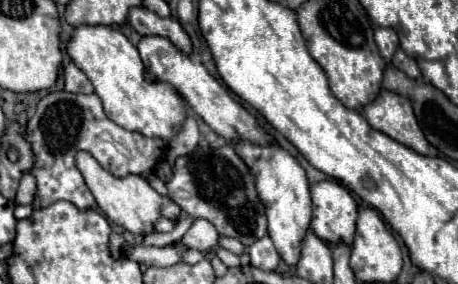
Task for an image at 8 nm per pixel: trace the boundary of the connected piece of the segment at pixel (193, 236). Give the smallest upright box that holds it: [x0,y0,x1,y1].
[178,220,218,254]

